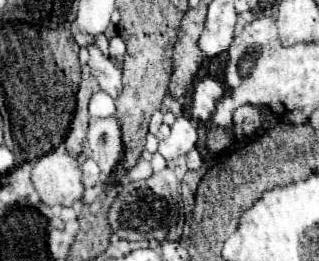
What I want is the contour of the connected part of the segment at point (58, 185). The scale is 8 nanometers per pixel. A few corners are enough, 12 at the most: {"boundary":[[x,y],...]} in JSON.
{"boundary":[[67,152],[41,156],[31,182],[43,204],[83,196],[81,166]]}

